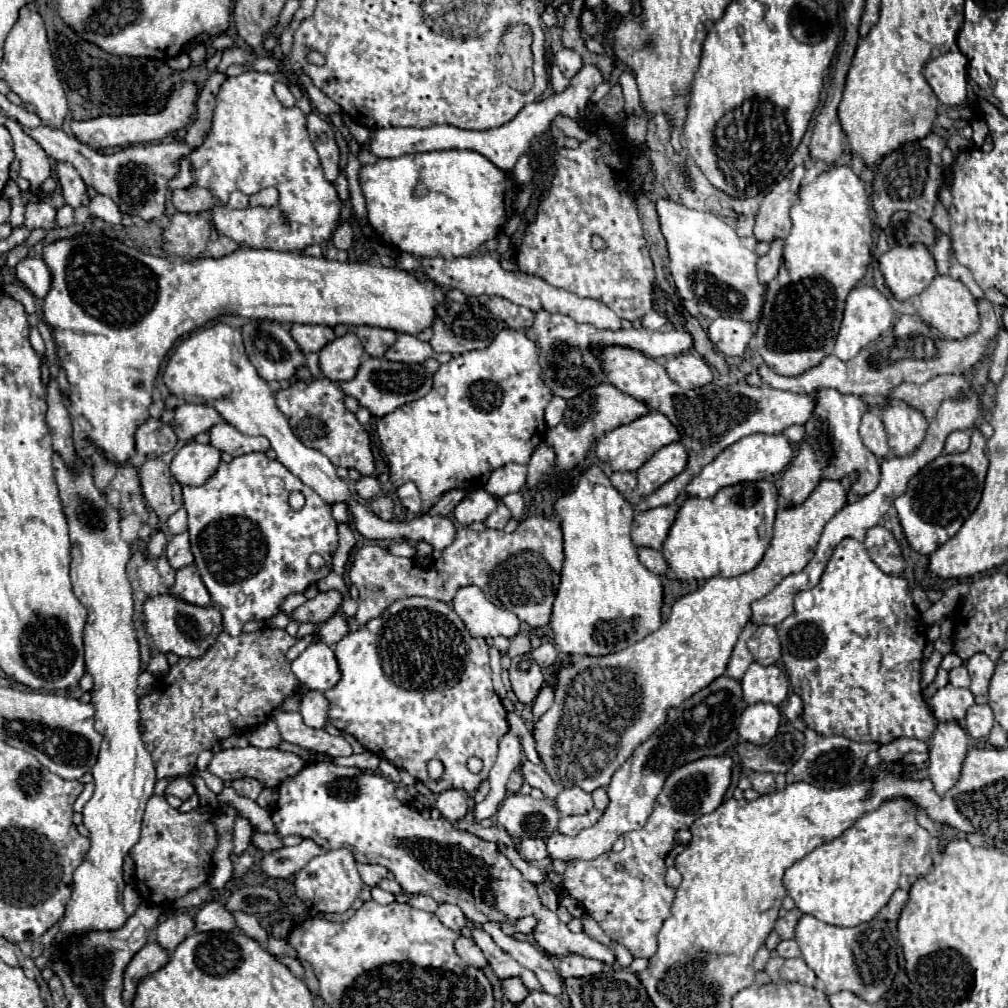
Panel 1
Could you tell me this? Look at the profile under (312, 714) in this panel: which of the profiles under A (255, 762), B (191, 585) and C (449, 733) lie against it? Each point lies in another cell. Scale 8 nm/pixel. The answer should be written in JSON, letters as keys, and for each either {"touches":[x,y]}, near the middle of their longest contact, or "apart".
{"A":"apart","B":"apart","C":{"touches":[327,705]}}

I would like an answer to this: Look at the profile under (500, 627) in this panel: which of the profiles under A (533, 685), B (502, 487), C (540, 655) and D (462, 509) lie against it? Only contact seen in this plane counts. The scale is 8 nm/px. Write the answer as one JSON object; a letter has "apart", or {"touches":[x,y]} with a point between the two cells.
{"A":"apart","B":"apart","C":"apart","D":"apart"}

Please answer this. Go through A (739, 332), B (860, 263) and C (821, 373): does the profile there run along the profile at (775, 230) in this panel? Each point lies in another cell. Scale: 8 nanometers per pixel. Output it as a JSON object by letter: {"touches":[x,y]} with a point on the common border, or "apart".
{"A":"apart","B":{"touches":[791,208]},"C":"apart"}

